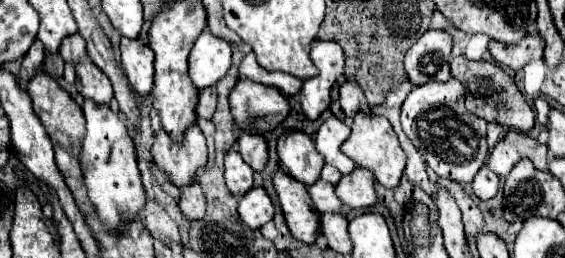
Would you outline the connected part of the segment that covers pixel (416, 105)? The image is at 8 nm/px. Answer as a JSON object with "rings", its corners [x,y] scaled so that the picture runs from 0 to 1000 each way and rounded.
{"rings":[[[814,314],[772,322],[733,337],[712,399],[712,500],[733,570],[750,601],[758,647],[786,686],[814,709],[835,709],[846,655],[860,632],[860,477],[835,453],[821,422],[821,329]]]}

